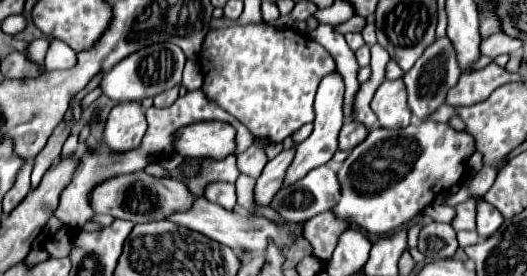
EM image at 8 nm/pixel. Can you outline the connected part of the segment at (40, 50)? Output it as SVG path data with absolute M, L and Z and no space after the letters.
M35 39L31 45L29 45L29 59L39 63L43 67L43 57L47 53L47 47L49 47L49 39Z

